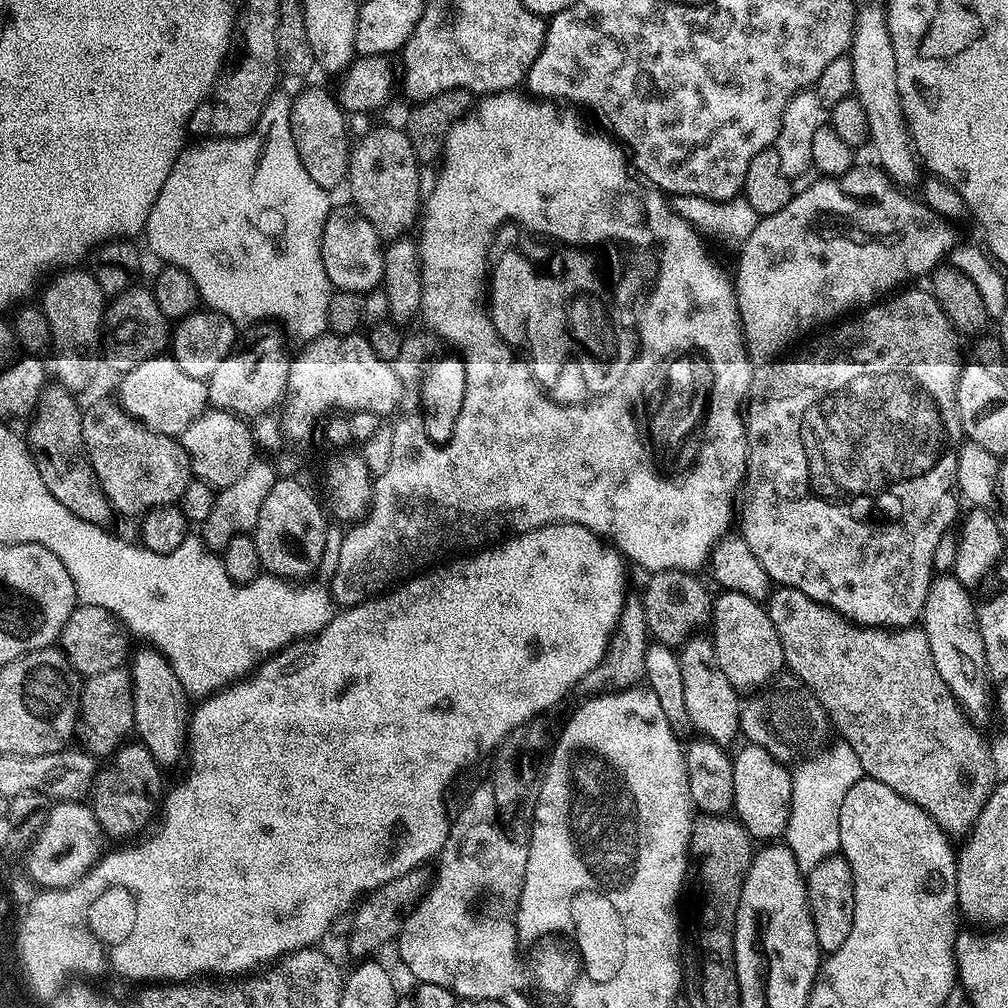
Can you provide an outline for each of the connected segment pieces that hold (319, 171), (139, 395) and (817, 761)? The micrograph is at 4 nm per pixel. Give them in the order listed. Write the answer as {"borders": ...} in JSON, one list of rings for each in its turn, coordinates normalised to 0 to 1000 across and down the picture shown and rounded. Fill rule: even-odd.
{"borders":[[[[306,87],[298,96],[290,99],[290,136],[298,154],[300,165],[315,185],[330,188],[345,178],[345,166],[349,157],[350,140],[345,140],[345,119],[332,94],[321,87]]],[[[170,352],[151,353],[130,362],[119,377],[117,400],[127,412],[145,422],[150,429],[160,429],[178,435],[207,404],[205,380],[181,367]]],[[[836,736],[811,748],[786,771],[786,803],[782,813],[780,836],[796,863],[810,861],[833,845],[833,798],[839,788],[857,770],[851,748]]]]}

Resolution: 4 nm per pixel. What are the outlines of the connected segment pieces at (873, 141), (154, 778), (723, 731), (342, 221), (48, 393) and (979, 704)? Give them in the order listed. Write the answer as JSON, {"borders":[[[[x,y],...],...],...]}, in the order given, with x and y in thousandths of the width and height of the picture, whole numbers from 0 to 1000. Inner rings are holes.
{"borders":[[[[869,4],[852,5],[848,13],[848,32],[843,55],[847,65],[847,94],[855,101],[855,109],[859,109],[859,121],[863,121],[863,147],[869,150],[873,158],[872,166],[881,174],[882,179],[894,188],[904,188],[904,183],[914,178],[915,163],[911,158],[909,144],[905,141],[901,116],[895,109],[887,46],[881,29],[881,13],[874,5],[873,8]]],[[[138,736],[127,737],[120,737],[106,751],[107,759],[104,762],[102,759],[91,772],[89,801],[93,812],[97,812],[99,824],[107,831],[131,829],[139,824],[150,812],[151,805],[154,802],[156,805],[157,791],[160,789],[160,759],[155,757],[145,739]]],[[[688,630],[679,636],[674,644],[675,664],[677,665],[677,681],[681,691],[681,704],[685,708],[688,723],[697,733],[707,734],[709,738],[723,740],[735,729],[734,699],[735,688],[726,680],[724,673],[716,669],[716,661],[712,661],[712,649],[708,649],[708,641],[701,630]]],[[[352,204],[344,205],[330,205],[325,211],[317,237],[319,264],[330,287],[364,292],[369,287],[378,285],[381,276],[379,235]]],[[[59,379],[45,380],[36,406],[27,418],[28,449],[32,451],[32,457],[46,486],[50,486],[50,490],[54,490],[54,494],[58,494],[58,498],[62,498],[62,502],[69,506],[69,510],[90,520],[107,522],[110,521],[111,512],[113,513],[113,505],[99,484],[99,479],[95,477],[87,452],[83,449],[81,404],[75,397],[78,396],[73,390]]],[[[946,569],[926,570],[917,598],[915,622],[935,677],[938,677],[948,695],[965,715],[973,716],[986,702],[986,675],[980,665],[978,645],[970,622],[970,603],[967,598],[964,600],[960,587],[961,580],[950,577]]]]}

